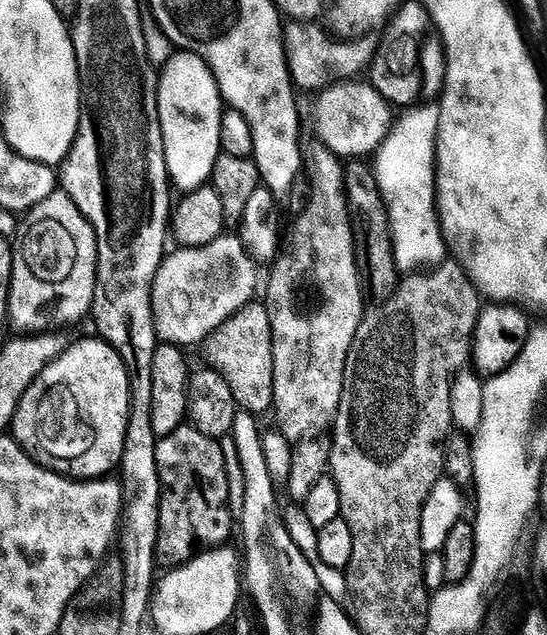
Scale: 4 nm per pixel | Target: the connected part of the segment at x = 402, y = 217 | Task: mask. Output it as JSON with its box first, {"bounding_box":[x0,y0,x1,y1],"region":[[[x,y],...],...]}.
{"bounding_box":[375,102,446,274],"region":[[[428,102],[401,116],[404,117],[397,119],[391,134],[375,155],[378,186],[376,182],[375,185],[388,212],[394,257],[399,269],[410,274],[418,264],[432,264],[446,254],[435,195],[436,134],[440,131],[441,108],[439,103]]]}

